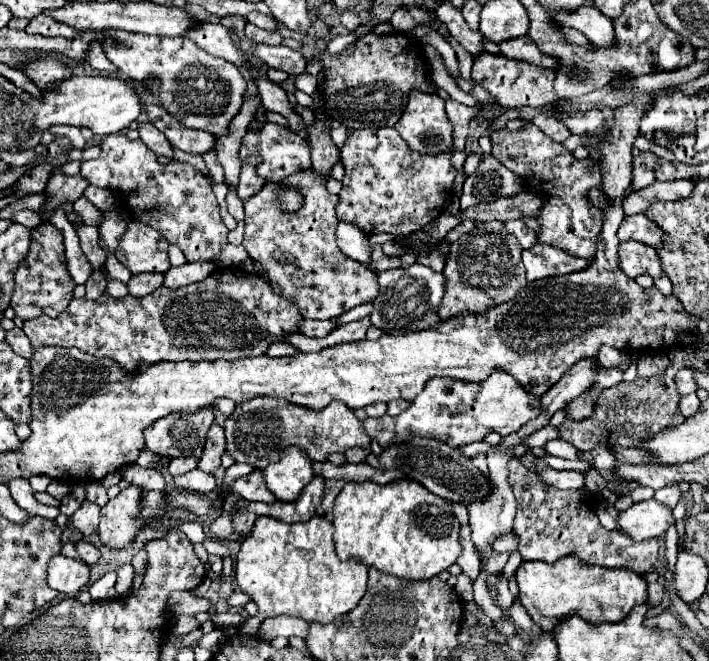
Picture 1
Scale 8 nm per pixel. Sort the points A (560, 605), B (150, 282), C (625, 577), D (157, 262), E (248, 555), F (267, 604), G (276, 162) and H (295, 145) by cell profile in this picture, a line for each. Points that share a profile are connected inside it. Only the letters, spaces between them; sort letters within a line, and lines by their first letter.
A C
B
D
E F
G H

